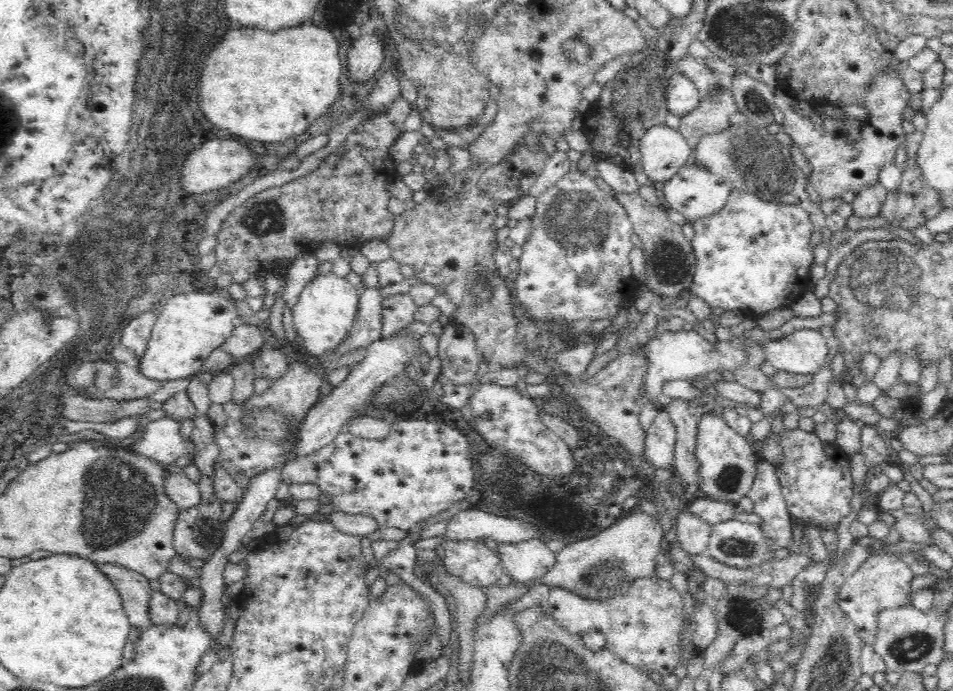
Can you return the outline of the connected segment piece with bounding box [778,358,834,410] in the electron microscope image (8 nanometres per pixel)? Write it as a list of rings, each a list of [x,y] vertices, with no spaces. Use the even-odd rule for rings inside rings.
[[[826,358],[823,367],[814,373],[812,380],[807,384],[808,386],[781,388],[778,390],[796,405],[796,408],[812,407],[820,410],[821,406],[827,402],[828,388],[833,376],[832,365],[828,365],[828,359]]]

